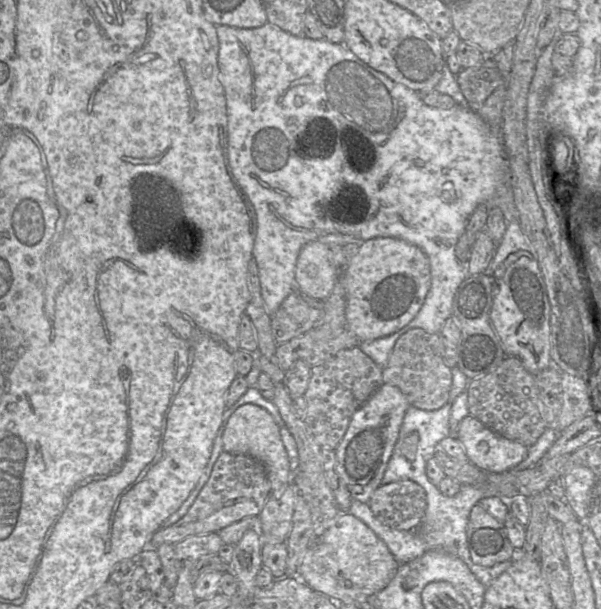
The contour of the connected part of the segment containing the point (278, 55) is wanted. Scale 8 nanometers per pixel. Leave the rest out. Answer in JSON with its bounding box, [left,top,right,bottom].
[216,23,517,368]

